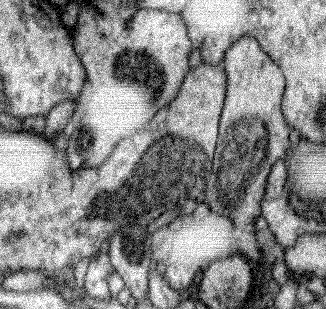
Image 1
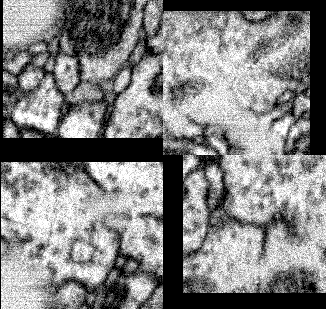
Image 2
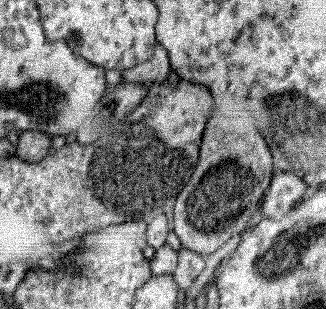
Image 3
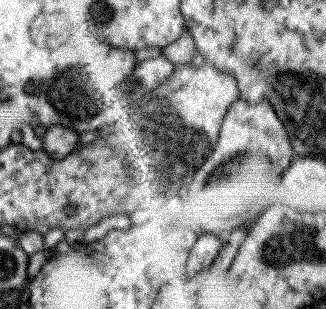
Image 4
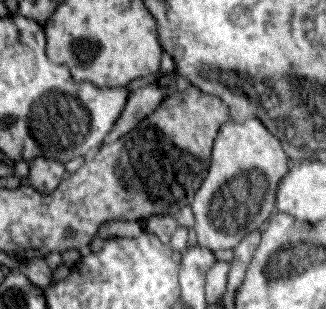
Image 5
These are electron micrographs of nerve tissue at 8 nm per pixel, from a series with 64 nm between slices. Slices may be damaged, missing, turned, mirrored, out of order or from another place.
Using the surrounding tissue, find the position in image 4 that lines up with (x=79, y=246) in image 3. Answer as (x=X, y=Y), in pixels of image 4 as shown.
(x=103, y=239)

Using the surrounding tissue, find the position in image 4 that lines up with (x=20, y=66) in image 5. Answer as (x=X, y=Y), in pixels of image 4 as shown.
(x=51, y=33)

